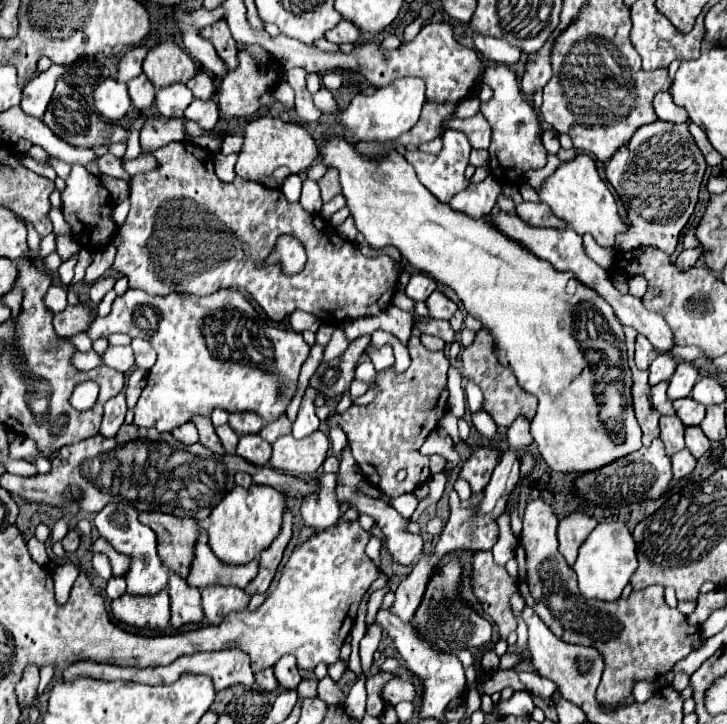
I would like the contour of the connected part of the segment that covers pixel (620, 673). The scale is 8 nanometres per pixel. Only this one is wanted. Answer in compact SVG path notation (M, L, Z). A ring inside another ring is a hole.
M534 499L526 505L520 545L516 547L516 561L520 563L518 591L526 599L526 605L536 611L556 637L598 649L604 661L598 699L602 705L618 705L630 697L636 679L656 681L680 659L688 657L692 643L700 639L700 629L688 625L678 609L670 609L664 603L664 589L658 585L632 591L628 599L616 599L610 603L584 599L576 585L576 573L566 565L564 557L560 557L556 527L558 517L548 503Z

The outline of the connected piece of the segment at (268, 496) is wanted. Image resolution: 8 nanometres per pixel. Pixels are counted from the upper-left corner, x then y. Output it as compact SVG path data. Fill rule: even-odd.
M252 485L250 489L234 487L206 519L206 531L210 535L208 545L214 555L228 565L242 565L252 561L260 551L268 549L278 537L282 527L282 515L286 509L284 493L266 485Z

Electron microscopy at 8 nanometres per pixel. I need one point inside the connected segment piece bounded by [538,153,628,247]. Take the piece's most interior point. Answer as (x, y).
(575, 192)

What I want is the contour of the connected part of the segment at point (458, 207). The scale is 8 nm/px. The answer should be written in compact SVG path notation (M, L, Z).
M490 175L482 183L472 183L468 189L454 195L454 199L450 201L450 207L454 211L466 213L468 217L480 219L492 211L492 207L496 205L498 193L500 193L500 183Z

